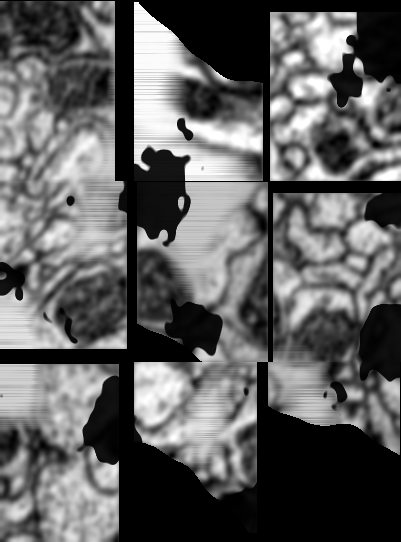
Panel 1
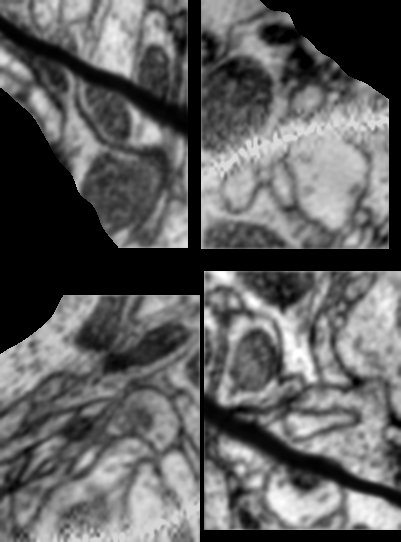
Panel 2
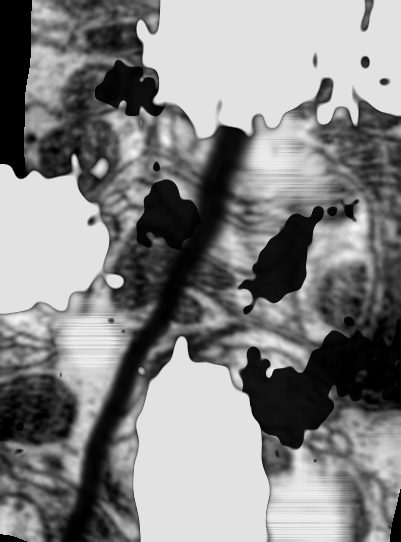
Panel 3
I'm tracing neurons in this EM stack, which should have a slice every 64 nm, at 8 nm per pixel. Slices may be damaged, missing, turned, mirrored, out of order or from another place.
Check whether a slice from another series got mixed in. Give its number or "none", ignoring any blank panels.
none

